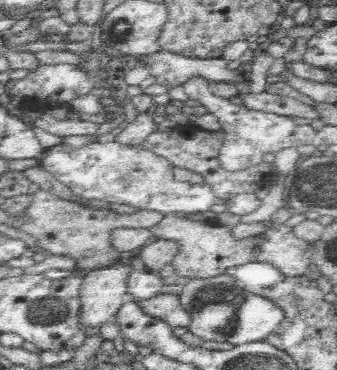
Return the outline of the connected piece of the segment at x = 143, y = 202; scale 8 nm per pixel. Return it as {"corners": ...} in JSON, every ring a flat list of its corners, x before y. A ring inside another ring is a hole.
{"corners":[[117,141,91,143,84,147,60,144,47,149,45,153,39,166,83,201,103,200,113,206,126,204,133,209,178,216,205,214,216,201,216,196,207,183,192,185,175,180,171,162,141,146,123,146]]}

